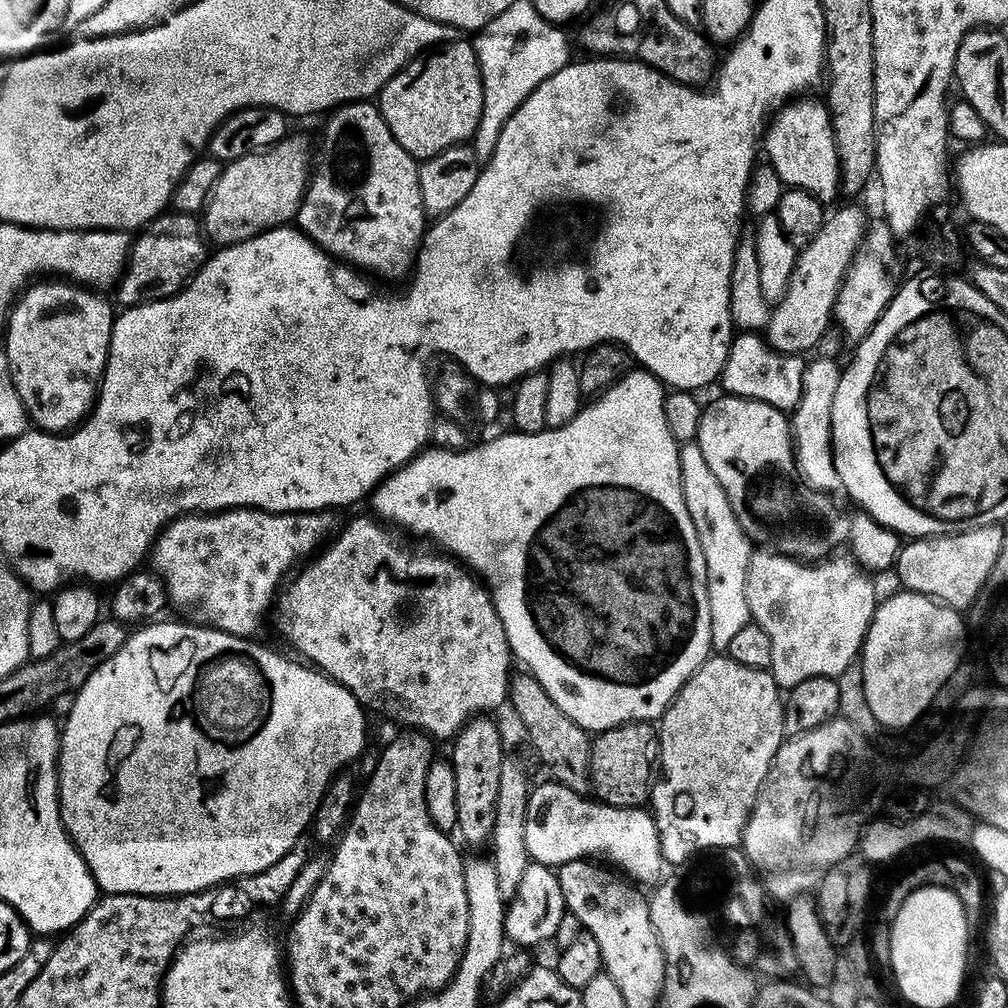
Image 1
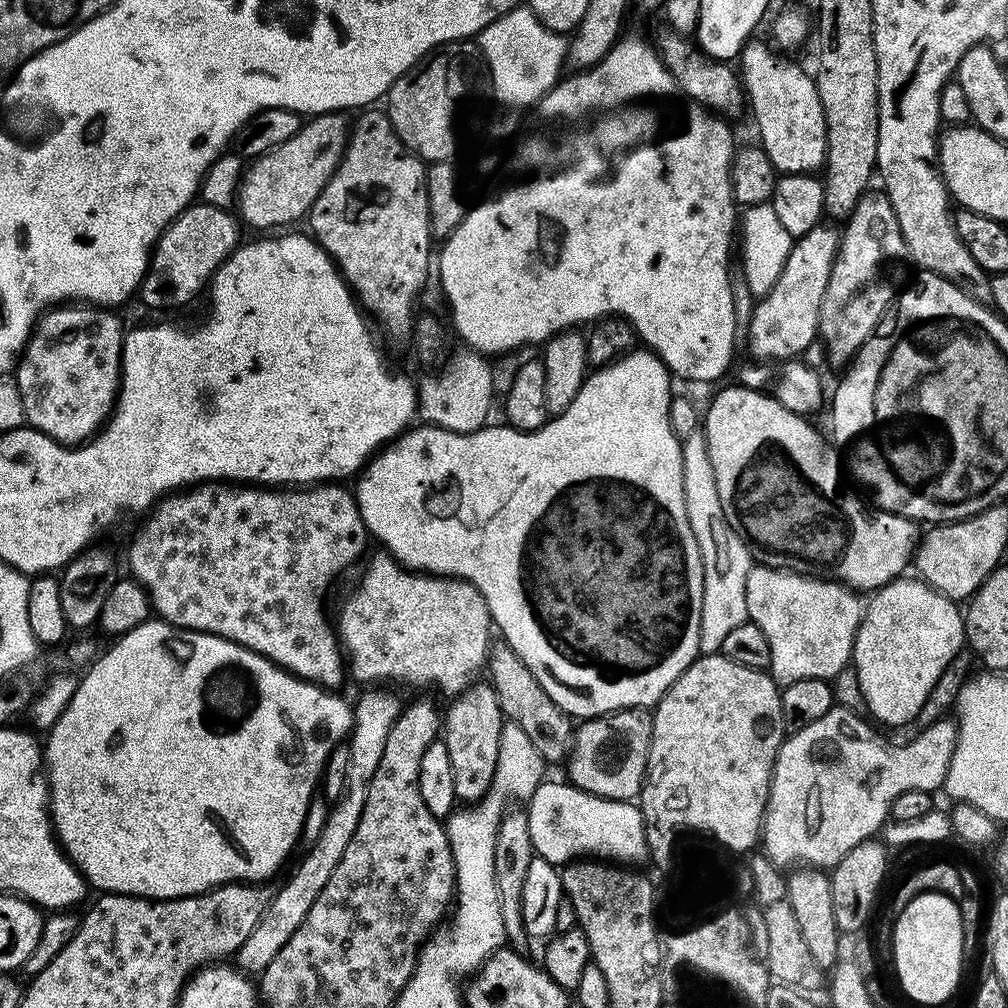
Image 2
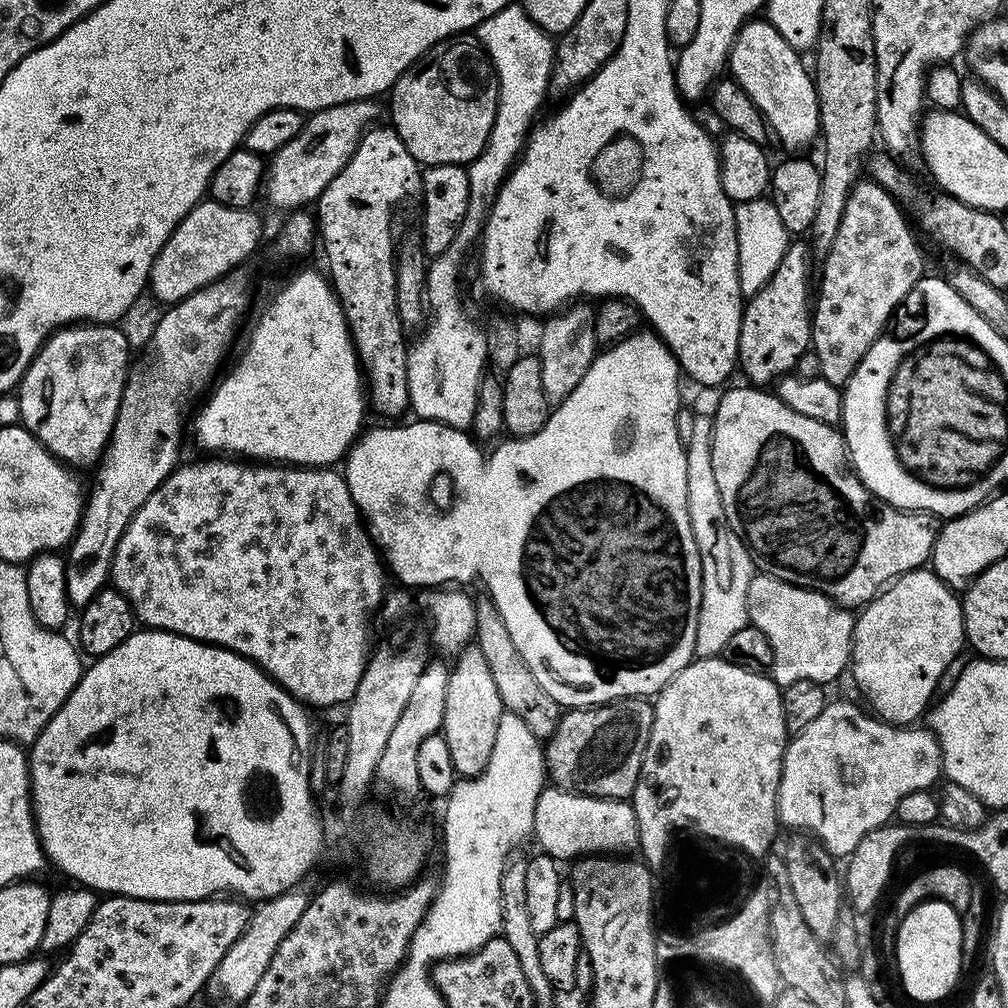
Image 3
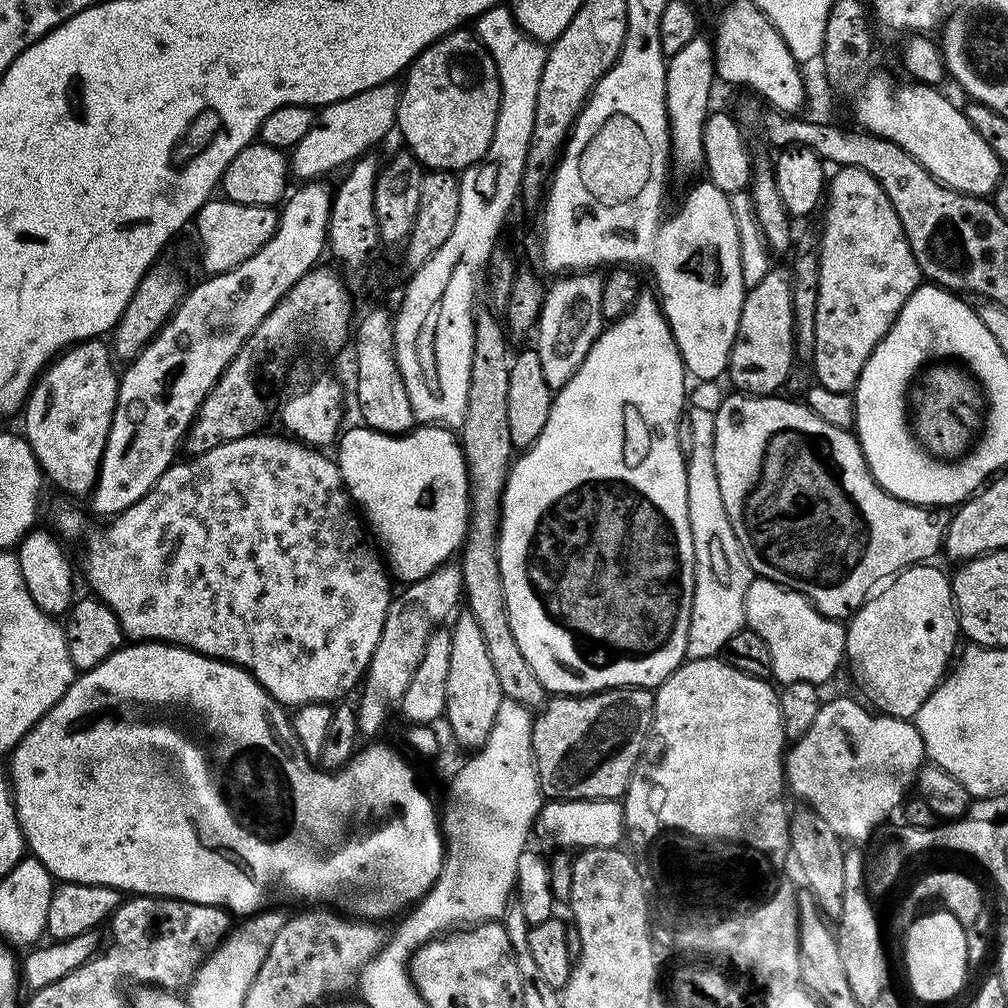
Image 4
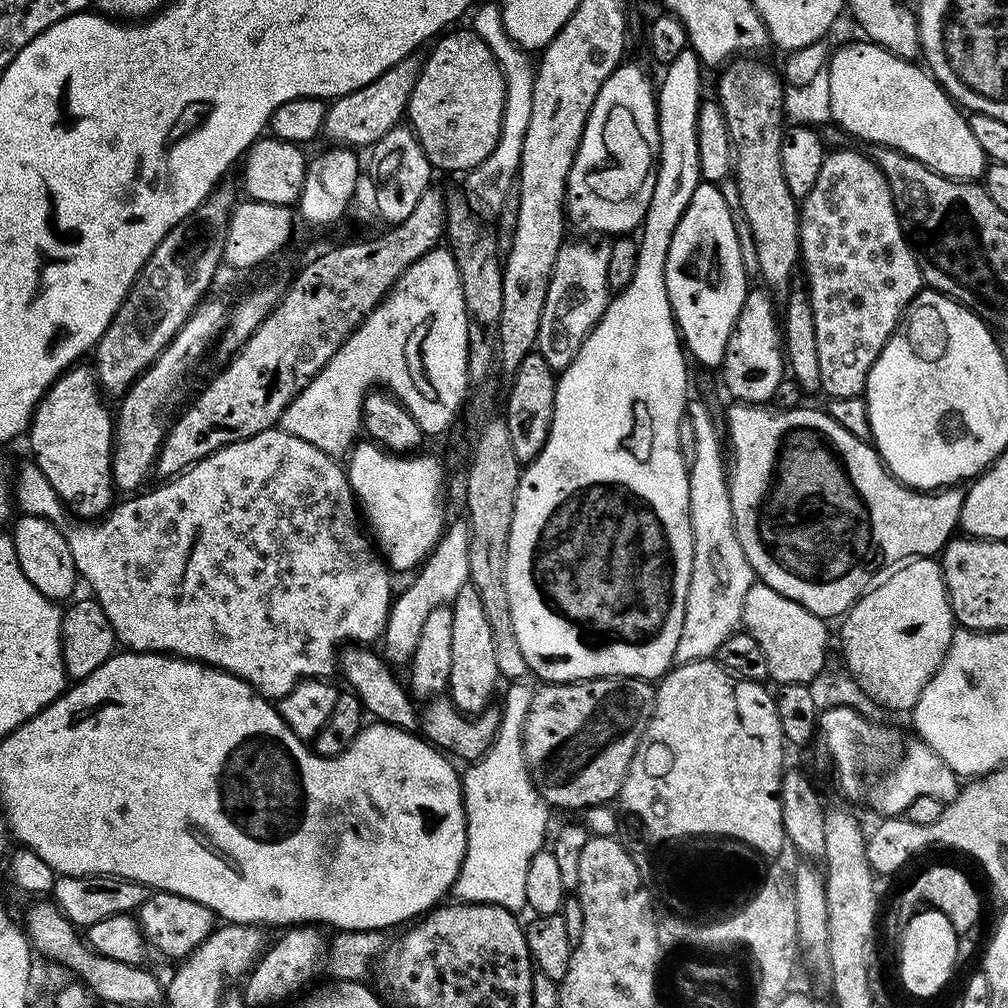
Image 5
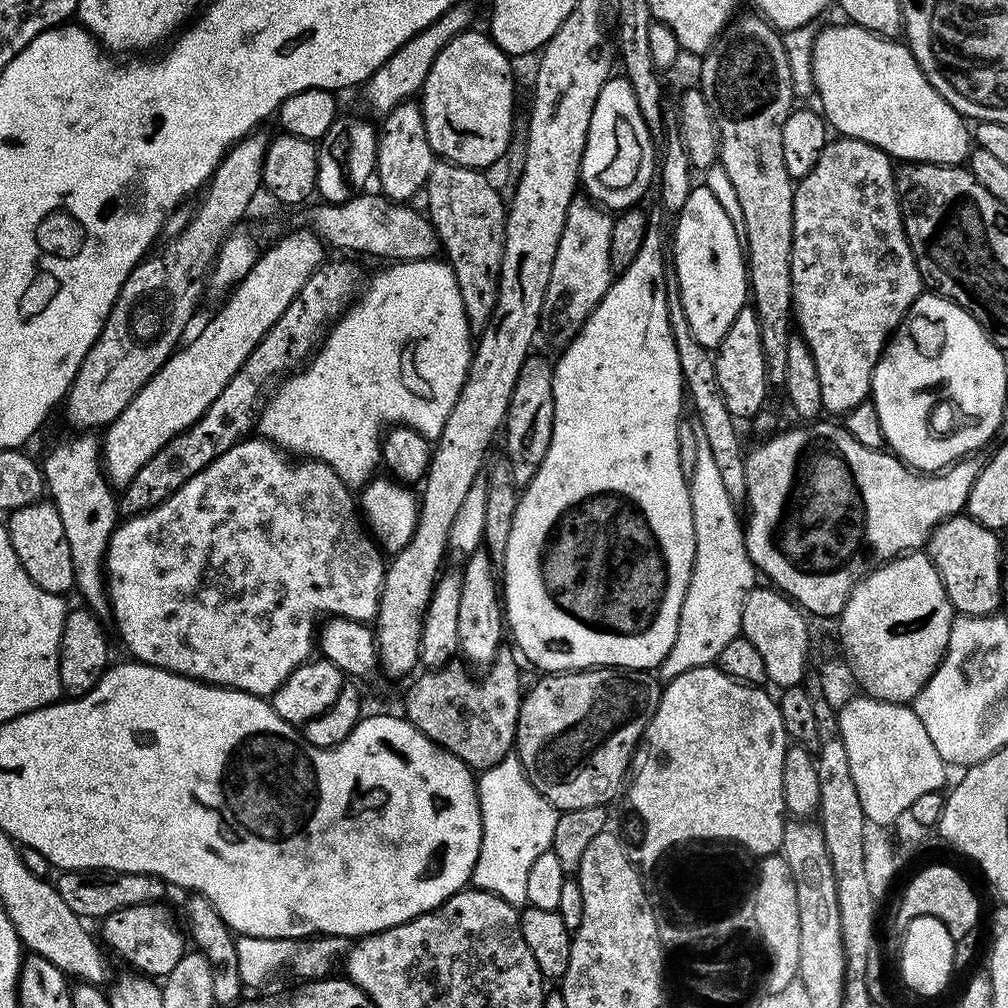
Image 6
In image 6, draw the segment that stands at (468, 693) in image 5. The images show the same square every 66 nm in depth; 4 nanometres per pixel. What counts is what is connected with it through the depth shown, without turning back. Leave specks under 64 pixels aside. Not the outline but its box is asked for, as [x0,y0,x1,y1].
[458,550,506,666]

